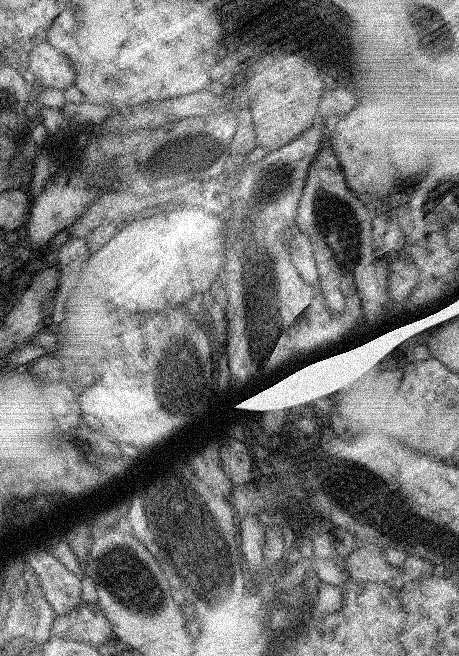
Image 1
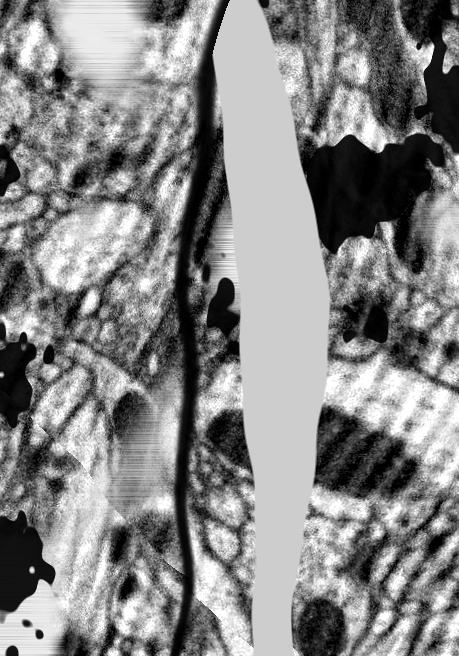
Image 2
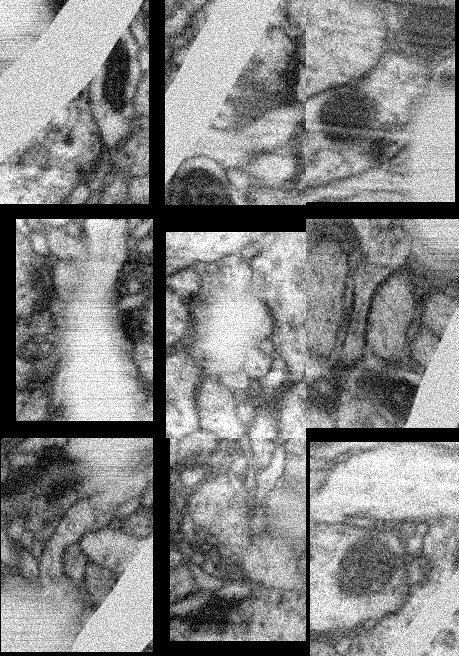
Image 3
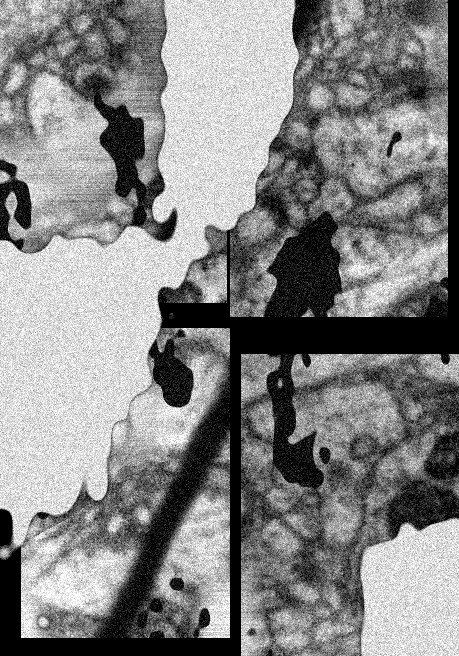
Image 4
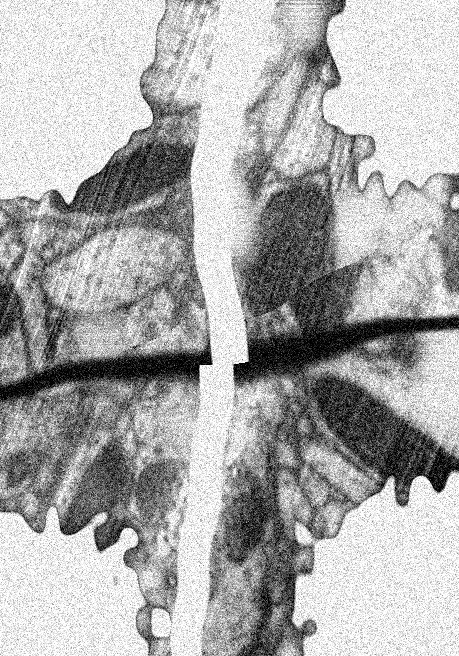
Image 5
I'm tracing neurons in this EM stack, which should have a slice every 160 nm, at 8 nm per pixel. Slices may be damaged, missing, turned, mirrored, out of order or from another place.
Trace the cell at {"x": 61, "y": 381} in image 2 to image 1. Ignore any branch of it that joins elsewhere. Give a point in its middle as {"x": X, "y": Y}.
{"x": 149, "y": 380}

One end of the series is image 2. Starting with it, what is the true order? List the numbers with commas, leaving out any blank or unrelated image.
2, 5, 1, 3, 4

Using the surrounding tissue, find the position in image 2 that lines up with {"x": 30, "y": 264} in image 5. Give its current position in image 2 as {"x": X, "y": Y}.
{"x": 46, "y": 233}

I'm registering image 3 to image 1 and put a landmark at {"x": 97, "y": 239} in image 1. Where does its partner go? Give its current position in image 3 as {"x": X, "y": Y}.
{"x": 145, "y": 223}

